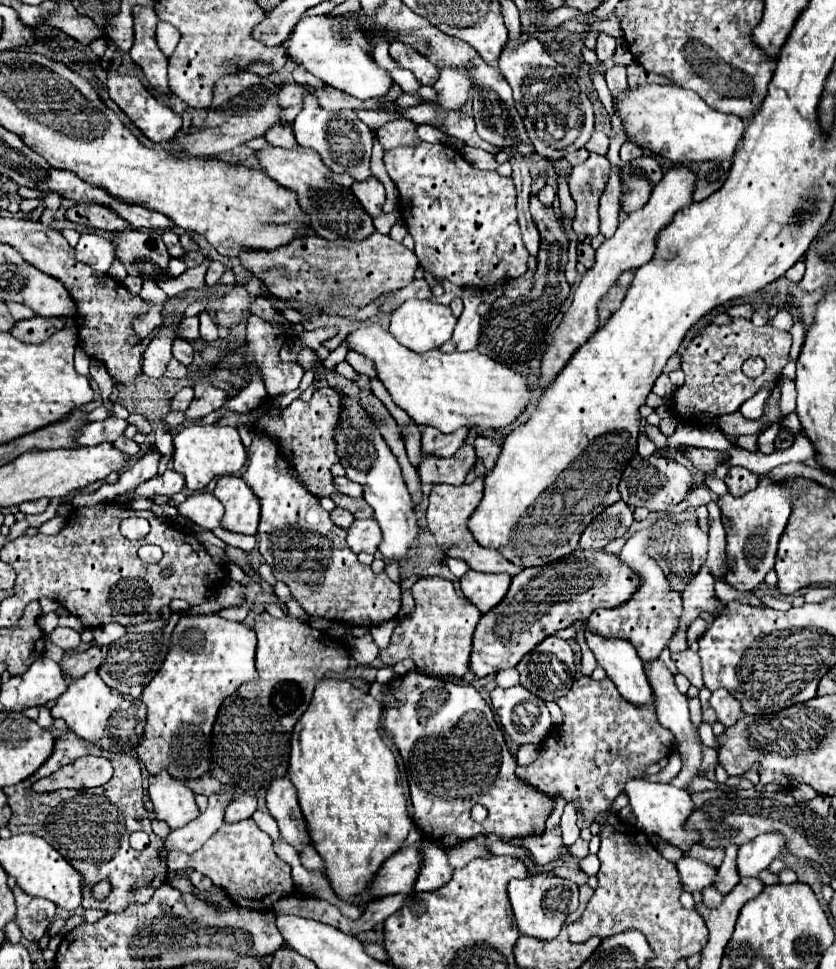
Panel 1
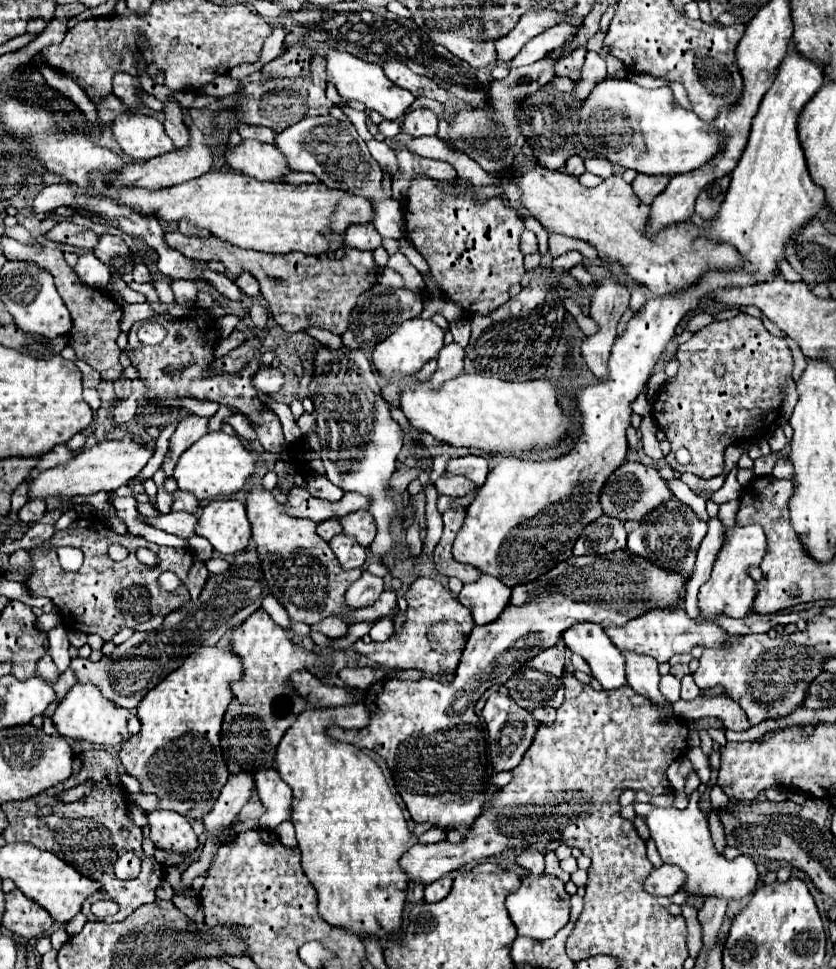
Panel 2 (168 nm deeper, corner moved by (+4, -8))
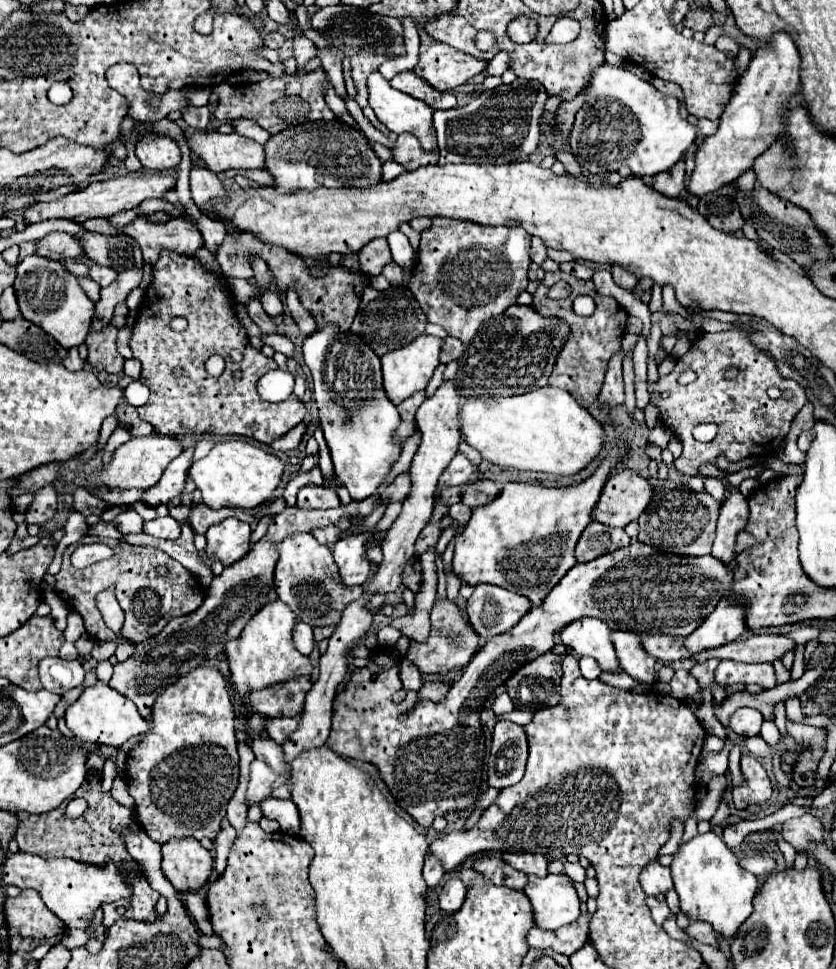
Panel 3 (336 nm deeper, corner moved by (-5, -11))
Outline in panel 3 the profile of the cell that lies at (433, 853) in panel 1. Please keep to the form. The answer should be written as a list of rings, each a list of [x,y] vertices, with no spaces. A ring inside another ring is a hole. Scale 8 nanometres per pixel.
[[[449,878],[441,892],[439,892],[439,904],[441,904],[441,910],[445,912],[457,912],[465,900],[465,884],[459,880],[459,878]]]

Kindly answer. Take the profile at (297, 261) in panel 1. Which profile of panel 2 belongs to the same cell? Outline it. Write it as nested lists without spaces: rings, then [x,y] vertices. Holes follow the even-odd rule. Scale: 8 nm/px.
[[[166,229],[164,239],[168,247],[180,251],[188,259],[220,261],[232,275],[239,276],[244,271],[250,271],[252,275],[256,275],[262,295],[270,305],[274,321],[284,331],[290,331],[290,333],[304,331],[306,327],[320,327],[336,335],[342,335],[348,329],[348,319],[352,309],[356,307],[358,295],[362,291],[368,291],[376,283],[382,271],[382,267],[376,267],[370,251],[350,249],[342,259],[306,257],[302,253],[270,255],[270,253],[240,249],[212,235],[208,239],[186,237],[178,229]]]

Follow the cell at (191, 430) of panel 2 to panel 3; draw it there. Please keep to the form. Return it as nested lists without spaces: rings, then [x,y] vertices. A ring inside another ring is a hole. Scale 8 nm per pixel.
[[[195,444],[185,448],[163,472],[163,478],[143,494],[141,502],[145,502],[147,506],[159,506],[159,504],[167,504],[171,502],[177,494],[183,492],[185,488],[185,478],[187,478],[187,470],[191,466],[193,460],[193,452],[195,452]]]

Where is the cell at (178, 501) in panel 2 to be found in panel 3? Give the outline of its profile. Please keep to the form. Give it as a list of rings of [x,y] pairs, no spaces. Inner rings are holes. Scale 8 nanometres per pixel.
[[[195,504],[191,506],[191,512],[189,512],[189,522],[191,522],[191,528],[195,534],[205,534],[207,528],[215,522],[221,522],[229,516],[235,516],[243,522],[253,522],[253,516],[249,514],[249,510],[239,510],[239,508],[219,508],[219,510],[213,510],[205,504]]]

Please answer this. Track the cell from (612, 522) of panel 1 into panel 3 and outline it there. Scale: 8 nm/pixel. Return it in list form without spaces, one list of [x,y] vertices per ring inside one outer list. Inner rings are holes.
[[[591,522],[575,548],[575,558],[577,562],[587,562],[587,560],[595,560],[601,554],[607,552],[615,552],[621,550],[625,546],[629,546],[631,538],[627,538],[627,532],[623,528],[609,528],[603,526],[601,522]]]

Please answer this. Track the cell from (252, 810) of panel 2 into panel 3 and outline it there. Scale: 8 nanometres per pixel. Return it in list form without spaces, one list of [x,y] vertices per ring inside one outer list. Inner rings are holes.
[[[265,798],[259,806],[261,806],[261,812],[265,818],[279,822],[283,832],[289,832],[291,836],[299,834],[299,812],[297,812],[295,802]]]

